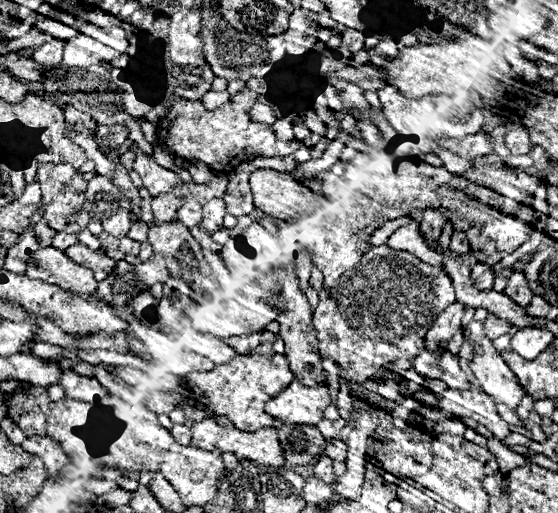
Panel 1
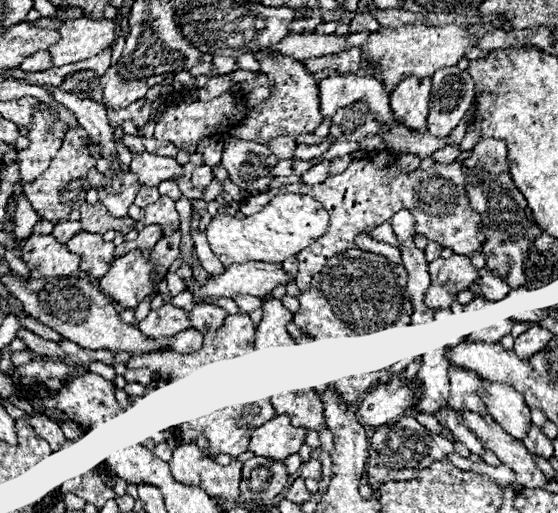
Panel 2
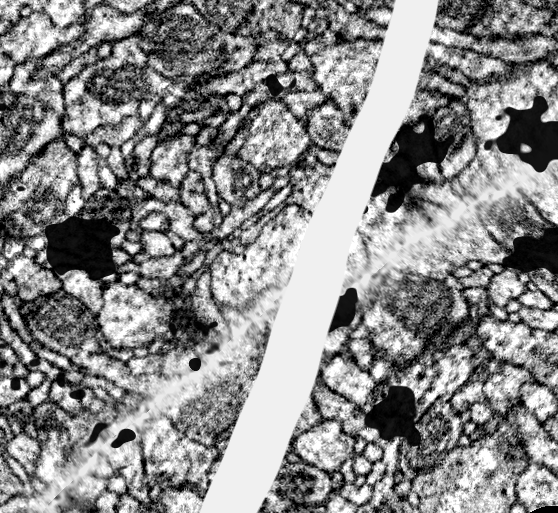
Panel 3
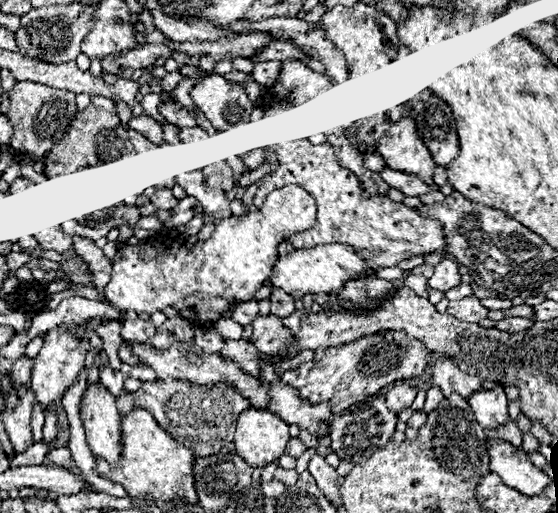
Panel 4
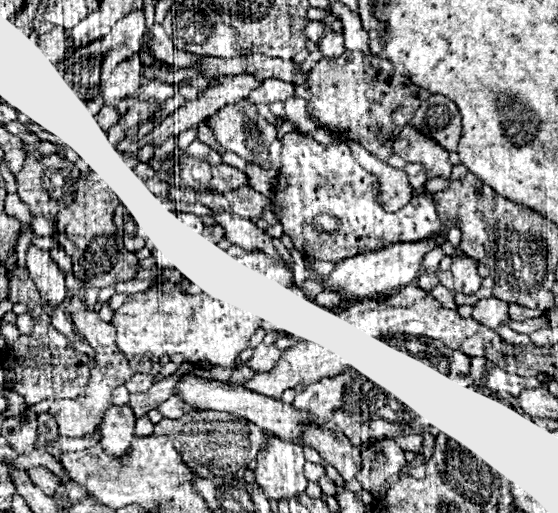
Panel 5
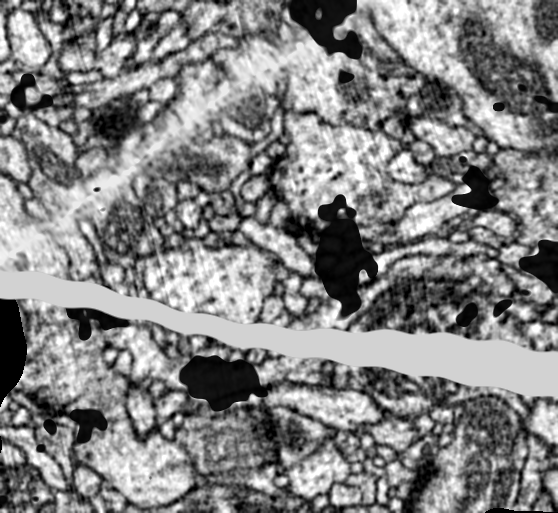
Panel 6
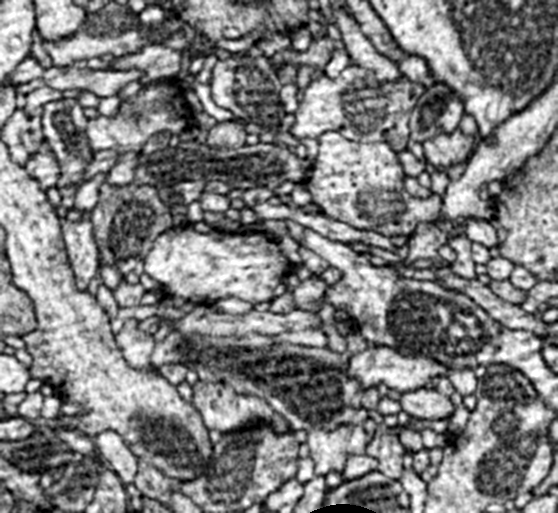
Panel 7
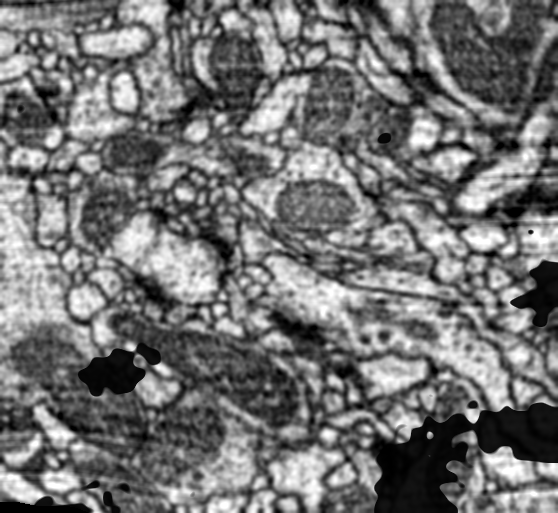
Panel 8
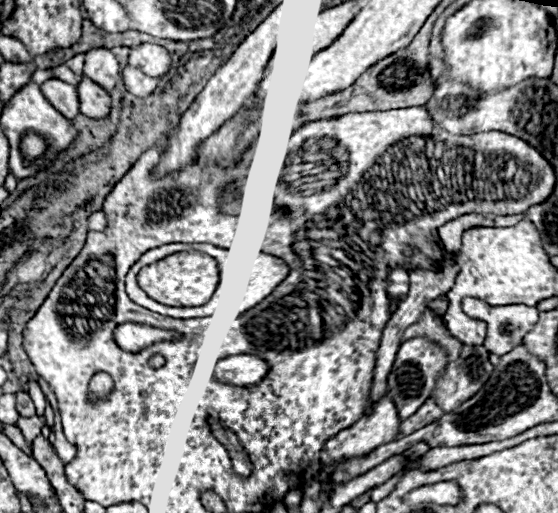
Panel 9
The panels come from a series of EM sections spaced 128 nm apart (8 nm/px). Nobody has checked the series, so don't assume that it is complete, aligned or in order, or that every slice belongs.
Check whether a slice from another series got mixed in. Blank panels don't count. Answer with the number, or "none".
9

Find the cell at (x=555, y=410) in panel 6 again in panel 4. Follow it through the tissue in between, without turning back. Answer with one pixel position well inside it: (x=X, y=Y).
(x=490, y=408)

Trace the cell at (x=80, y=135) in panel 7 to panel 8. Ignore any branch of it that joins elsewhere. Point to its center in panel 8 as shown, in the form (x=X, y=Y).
(x=56, y=86)

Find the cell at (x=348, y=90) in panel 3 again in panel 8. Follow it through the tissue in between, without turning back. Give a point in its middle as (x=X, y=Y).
(x=341, y=107)

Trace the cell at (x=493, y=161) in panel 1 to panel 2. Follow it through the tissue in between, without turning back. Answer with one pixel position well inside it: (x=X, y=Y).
(x=448, y=154)

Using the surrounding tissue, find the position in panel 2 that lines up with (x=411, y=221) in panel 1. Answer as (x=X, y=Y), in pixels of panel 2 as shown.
(x=385, y=218)

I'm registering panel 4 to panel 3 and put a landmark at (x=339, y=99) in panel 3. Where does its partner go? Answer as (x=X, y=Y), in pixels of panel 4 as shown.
(x=365, y=56)

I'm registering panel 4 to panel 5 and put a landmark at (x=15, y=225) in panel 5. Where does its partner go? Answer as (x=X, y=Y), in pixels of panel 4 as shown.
(x=0, y=151)

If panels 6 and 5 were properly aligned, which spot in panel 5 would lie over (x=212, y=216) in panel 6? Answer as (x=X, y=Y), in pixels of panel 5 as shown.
(x=214, y=229)

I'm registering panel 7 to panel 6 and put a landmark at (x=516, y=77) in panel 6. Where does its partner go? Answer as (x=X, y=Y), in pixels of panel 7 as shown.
(x=519, y=53)

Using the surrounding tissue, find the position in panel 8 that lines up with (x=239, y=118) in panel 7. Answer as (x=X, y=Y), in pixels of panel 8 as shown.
(x=219, y=101)

